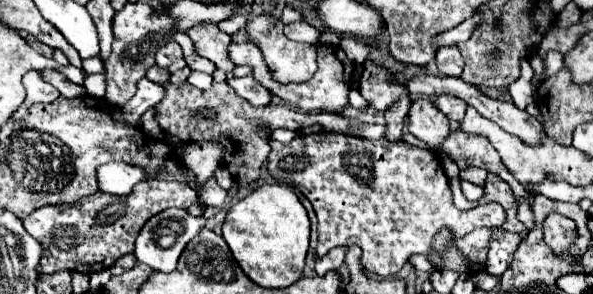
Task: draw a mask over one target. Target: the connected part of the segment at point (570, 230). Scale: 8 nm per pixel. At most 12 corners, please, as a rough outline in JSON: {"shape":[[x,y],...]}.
{"shape":[[549,214],[545,242],[563,256],[577,240],[575,222]]}

